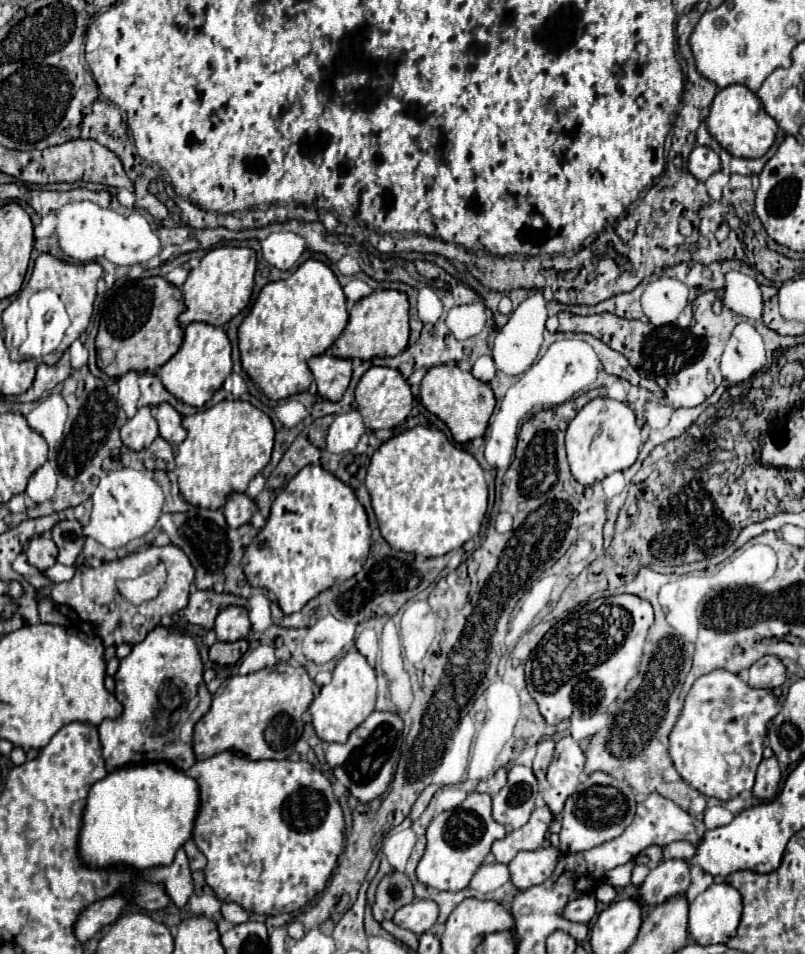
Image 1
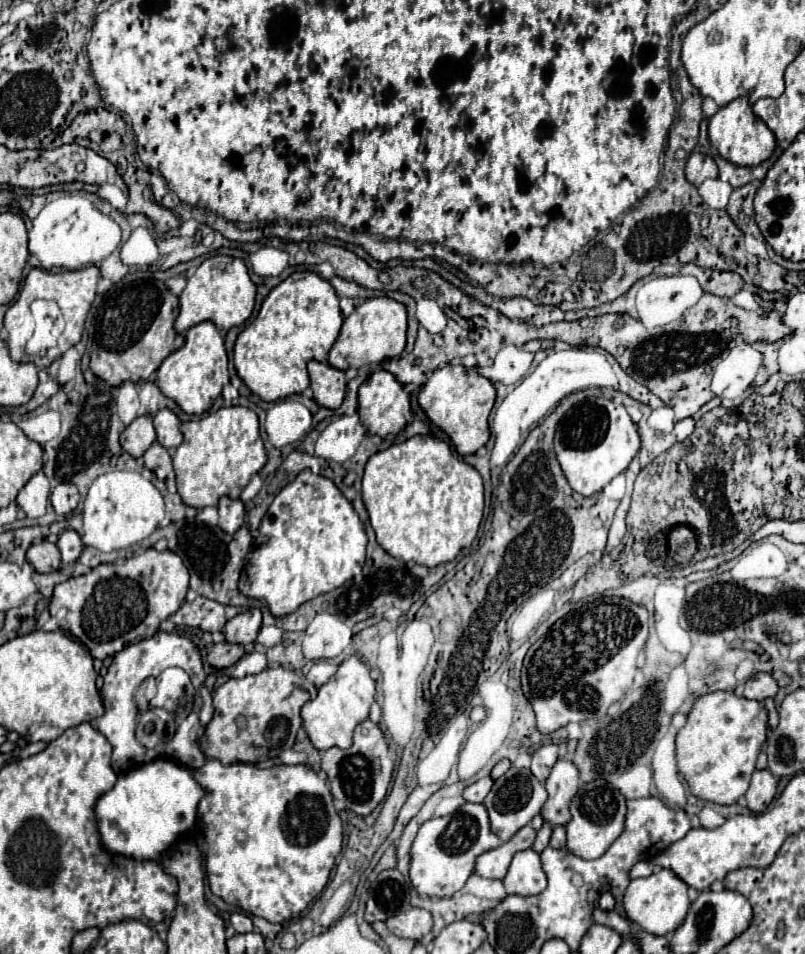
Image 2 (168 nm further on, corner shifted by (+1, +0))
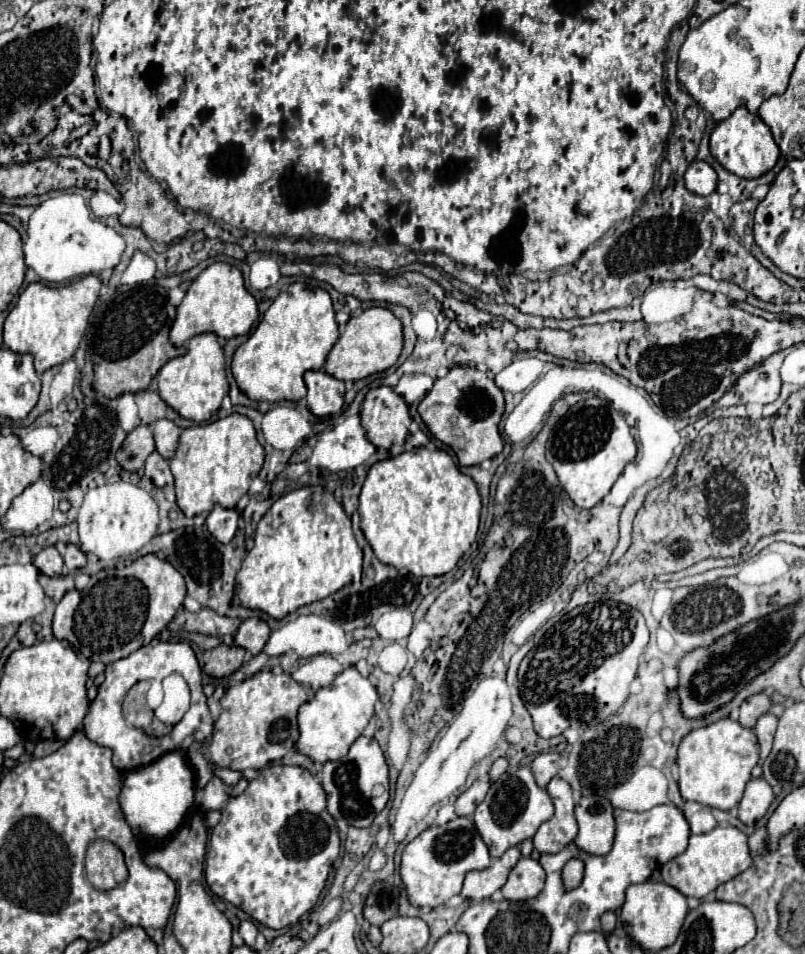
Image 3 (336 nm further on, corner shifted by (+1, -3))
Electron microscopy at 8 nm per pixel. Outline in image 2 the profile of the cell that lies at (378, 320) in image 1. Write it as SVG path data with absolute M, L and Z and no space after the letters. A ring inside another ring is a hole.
M372 297L358 305L342 325L342 331L330 349L328 363L336 369L350 369L350 367L364 367L372 363L380 363L384 359L396 357L406 347L406 307L400 301L390 297Z

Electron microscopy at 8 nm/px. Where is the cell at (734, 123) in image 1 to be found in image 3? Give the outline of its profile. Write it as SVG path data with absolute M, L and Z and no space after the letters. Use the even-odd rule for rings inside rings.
M740 106L730 118L718 122L710 134L710 152L728 172L740 178L760 178L772 170L780 158L780 148L774 142L770 128L758 114L750 114L744 106Z

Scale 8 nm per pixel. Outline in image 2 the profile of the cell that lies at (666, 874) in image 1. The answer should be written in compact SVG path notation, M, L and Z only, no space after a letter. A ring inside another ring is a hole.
M660 869L644 879L632 879L624 893L624 909L628 919L652 935L666 935L668 931L678 929L688 913L688 907L688 885L672 869Z

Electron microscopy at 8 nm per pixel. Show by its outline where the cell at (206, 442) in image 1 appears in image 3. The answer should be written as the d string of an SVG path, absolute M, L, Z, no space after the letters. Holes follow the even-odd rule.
M230 414L216 422L182 430L180 446L170 460L180 510L186 518L192 518L196 514L208 514L214 504L236 508L238 500L248 492L252 478L258 476L262 464L264 446L256 438L252 420L242 414Z

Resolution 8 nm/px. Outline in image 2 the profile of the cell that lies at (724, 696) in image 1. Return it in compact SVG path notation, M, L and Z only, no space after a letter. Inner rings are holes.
M712 691L696 697L688 713L686 725L676 735L678 771L688 781L692 795L718 805L736 803L738 797L742 797L748 791L750 775L756 769L756 757L766 741L766 721L768 721L768 711L762 701L738 697L734 691Z

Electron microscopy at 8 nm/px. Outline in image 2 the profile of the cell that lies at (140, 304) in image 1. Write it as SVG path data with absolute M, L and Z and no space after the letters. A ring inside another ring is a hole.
M138 279L128 285L118 285L110 289L102 297L98 307L98 317L96 317L96 335L94 335L92 353L90 353L90 369L94 371L94 375L112 387L124 381L136 383L140 379L148 379L170 353L174 353L176 349L184 345L184 335L174 331L174 321L178 313L180 313L178 297L162 281Z

